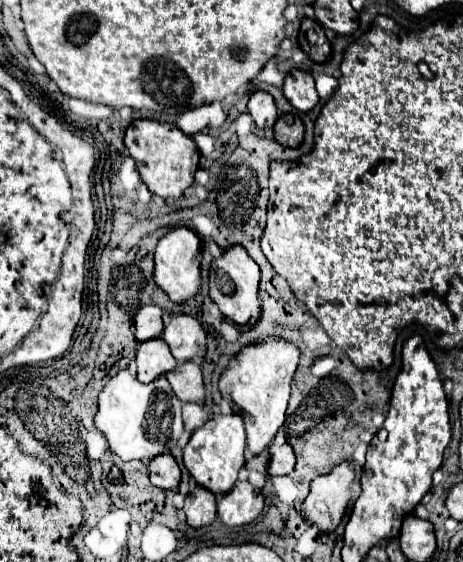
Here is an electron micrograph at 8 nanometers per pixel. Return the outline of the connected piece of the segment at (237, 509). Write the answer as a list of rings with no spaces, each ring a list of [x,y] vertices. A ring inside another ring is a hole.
[[[238,480],[226,496],[218,500],[218,516],[228,526],[242,526],[252,522],[264,508],[262,492],[248,480]]]

